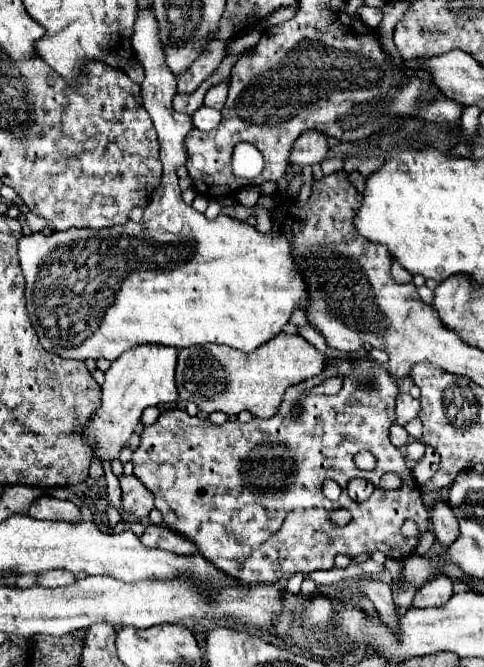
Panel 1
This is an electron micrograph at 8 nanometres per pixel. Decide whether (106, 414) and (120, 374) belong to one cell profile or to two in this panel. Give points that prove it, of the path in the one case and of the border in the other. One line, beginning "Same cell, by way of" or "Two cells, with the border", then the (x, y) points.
Same cell, by way of (117, 394)

